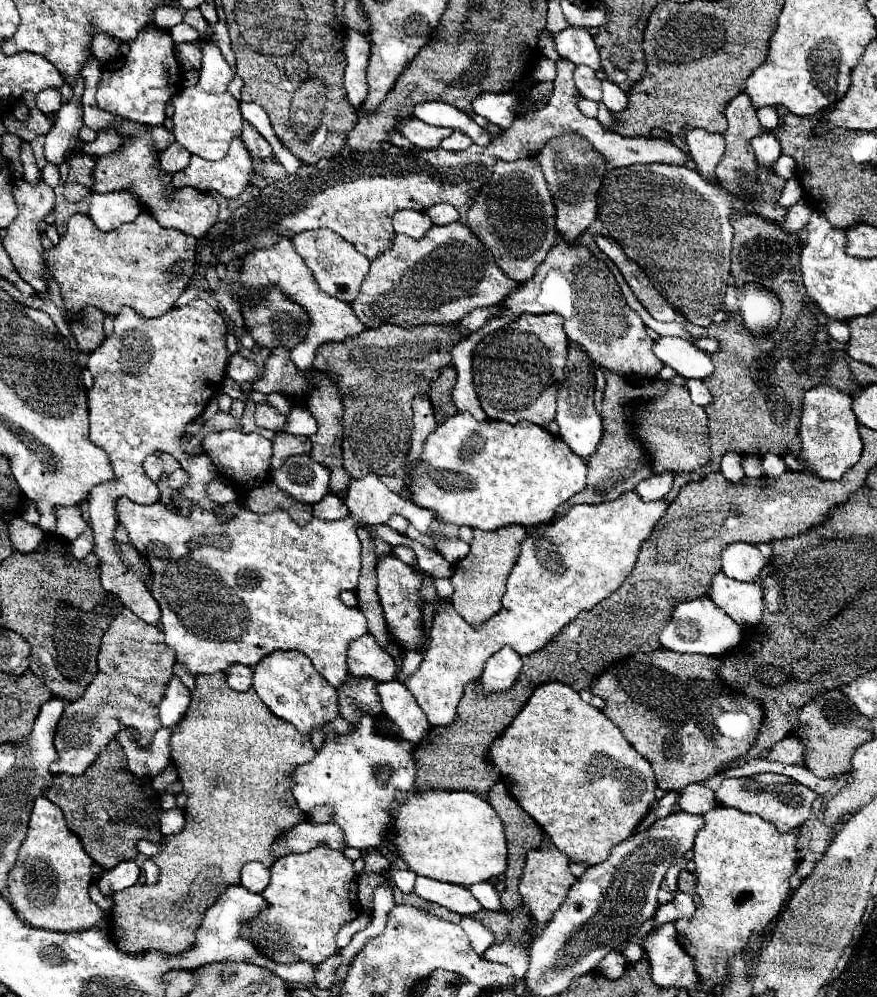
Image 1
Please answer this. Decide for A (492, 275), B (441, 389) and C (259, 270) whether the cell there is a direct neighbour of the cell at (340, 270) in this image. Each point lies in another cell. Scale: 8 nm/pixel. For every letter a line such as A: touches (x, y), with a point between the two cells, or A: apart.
A: touches (362, 281)
B: apart
C: touches (314, 276)

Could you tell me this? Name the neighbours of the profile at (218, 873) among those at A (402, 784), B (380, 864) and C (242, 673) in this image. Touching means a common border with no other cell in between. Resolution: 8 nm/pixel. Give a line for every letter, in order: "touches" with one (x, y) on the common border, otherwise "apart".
A: touches (293, 784)
B: apart
C: touches (233, 688)

